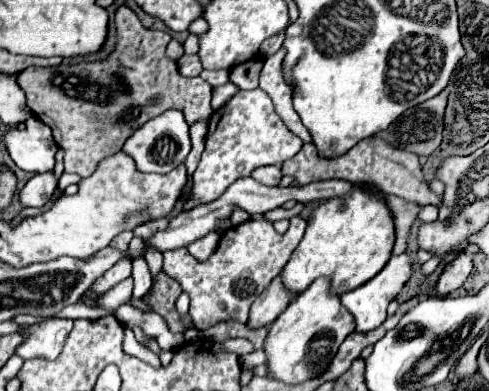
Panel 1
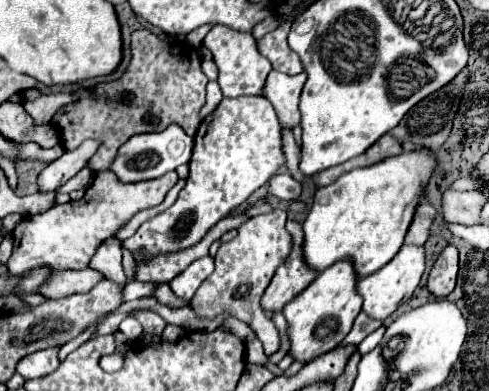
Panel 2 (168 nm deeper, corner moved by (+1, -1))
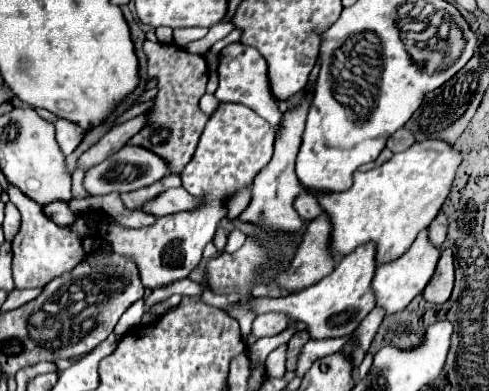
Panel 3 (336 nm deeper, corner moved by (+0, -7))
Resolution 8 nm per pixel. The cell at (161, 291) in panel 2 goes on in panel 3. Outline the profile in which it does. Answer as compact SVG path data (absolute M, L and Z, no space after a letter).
M371 243L357 247L345 255L331 275L323 281L287 297L251 297L247 301L251 310L257 315L262 313L285 313L291 321L301 321L307 325L311 339L331 339L345 337L355 331L361 319L375 307L375 297L371 291L371 279L375 273L375 247Z

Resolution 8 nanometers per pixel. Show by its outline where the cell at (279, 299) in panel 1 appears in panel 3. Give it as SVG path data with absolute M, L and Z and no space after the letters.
M319 215L307 225L291 263L275 279L281 289L287 289L289 293L303 291L335 269L335 259L331 257L327 243L329 231L331 225L327 215Z

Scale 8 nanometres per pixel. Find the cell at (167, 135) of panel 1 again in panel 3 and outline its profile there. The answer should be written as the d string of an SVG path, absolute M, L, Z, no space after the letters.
M125 145L119 153L107 157L103 163L91 167L91 171L85 173L85 189L89 195L107 195L107 193L125 193L125 191L135 191L147 185L157 183L169 173L167 161L159 159L159 155L147 151L145 147L135 147L135 145Z

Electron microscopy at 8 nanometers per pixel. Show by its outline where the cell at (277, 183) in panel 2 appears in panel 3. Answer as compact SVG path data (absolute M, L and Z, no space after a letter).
M303 191L301 195L297 195L293 205L295 205L297 213L299 213L303 219L307 219L307 221L315 219L315 217L321 213L321 207L319 207L315 195L311 195L311 193L307 193L307 191Z

